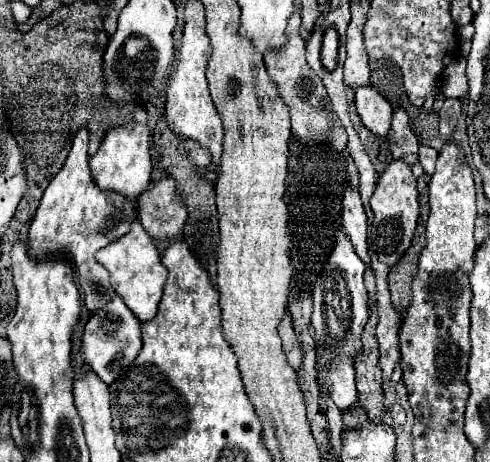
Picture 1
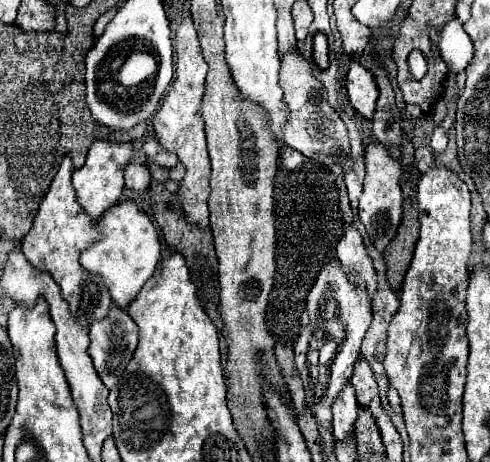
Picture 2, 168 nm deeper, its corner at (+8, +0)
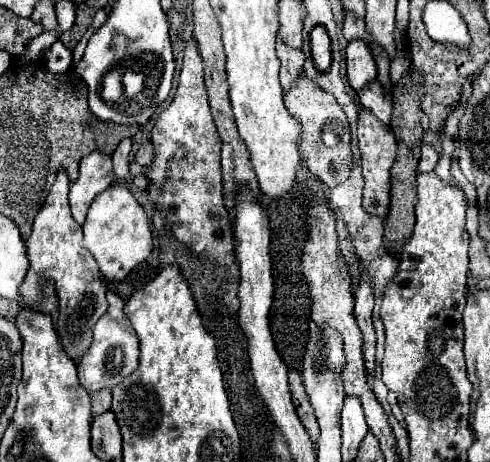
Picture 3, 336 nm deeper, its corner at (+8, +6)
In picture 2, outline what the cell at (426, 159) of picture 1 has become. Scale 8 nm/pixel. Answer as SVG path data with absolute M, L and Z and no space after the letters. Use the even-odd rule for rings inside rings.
M428 147L416 149L416 165L418 165L420 173L424 173L432 163L434 163L434 157L432 157L432 151Z

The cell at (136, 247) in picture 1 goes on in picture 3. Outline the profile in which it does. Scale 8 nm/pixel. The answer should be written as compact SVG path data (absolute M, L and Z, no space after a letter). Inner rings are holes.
M110 185L92 201L84 223L84 247L94 255L102 275L110 281L122 281L134 267L150 257L152 231L148 217L124 185Z

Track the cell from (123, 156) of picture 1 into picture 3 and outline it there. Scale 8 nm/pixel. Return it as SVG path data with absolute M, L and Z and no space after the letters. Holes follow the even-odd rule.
M90 153L80 161L78 181L70 187L70 209L76 223L84 225L86 213L94 197L114 183L112 159L102 153Z

